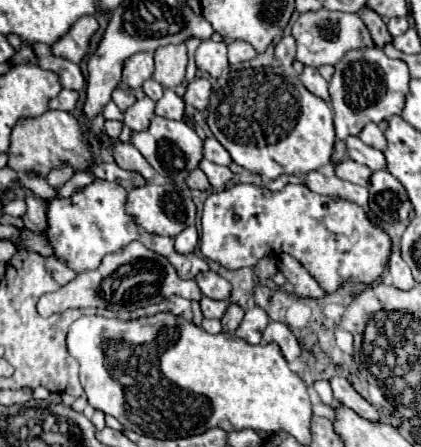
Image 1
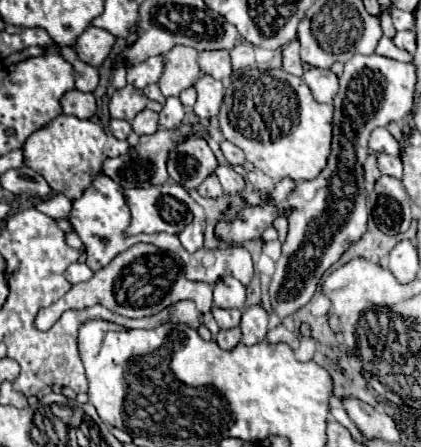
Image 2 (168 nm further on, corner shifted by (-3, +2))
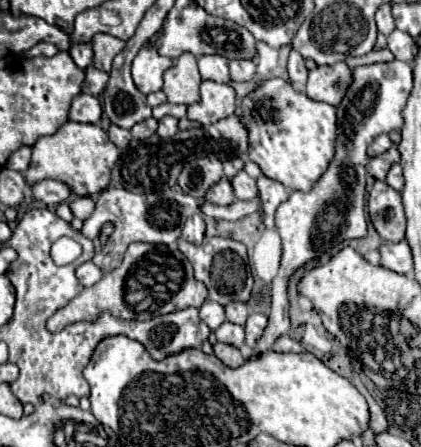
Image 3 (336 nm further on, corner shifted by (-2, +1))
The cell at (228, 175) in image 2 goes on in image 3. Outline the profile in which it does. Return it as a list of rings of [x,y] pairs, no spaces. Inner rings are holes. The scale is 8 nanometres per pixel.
[[[238,171],[232,179],[230,179],[232,187],[234,187],[234,195],[236,199],[252,199],[258,195],[258,187],[256,181],[252,177],[246,175],[246,171]]]

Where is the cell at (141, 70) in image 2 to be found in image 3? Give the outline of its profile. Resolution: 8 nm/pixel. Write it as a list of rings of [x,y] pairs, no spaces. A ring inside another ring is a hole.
[[[144,43],[140,53],[132,61],[132,79],[134,85],[144,93],[160,91],[162,89],[162,75],[168,67],[172,67],[174,61],[170,57],[162,57],[154,51],[154,45]]]

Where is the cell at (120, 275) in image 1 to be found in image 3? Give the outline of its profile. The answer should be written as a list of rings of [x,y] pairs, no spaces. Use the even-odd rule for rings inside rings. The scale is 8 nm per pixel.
[[[132,243],[124,253],[122,263],[114,271],[104,273],[104,277],[96,285],[86,287],[82,293],[70,299],[64,307],[60,307],[46,321],[46,329],[50,333],[56,333],[70,323],[96,319],[100,311],[110,311],[114,317],[120,317],[120,319],[144,321],[164,313],[172,313],[176,309],[186,309],[186,307],[198,309],[202,307],[206,299],[208,299],[206,285],[194,281],[190,261],[178,249],[170,251],[166,245]]]

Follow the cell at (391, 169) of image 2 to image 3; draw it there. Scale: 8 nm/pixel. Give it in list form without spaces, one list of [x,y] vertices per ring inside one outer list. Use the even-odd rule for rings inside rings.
[[[394,163],[394,165],[390,167],[390,171],[388,171],[388,175],[386,175],[386,183],[388,183],[390,187],[394,187],[396,191],[402,191],[404,179],[402,179],[402,169],[400,169],[398,163]]]

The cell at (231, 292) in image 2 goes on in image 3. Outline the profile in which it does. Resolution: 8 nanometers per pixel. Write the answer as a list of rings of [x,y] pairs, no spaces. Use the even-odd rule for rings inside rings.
[[[230,301],[224,307],[224,311],[226,311],[226,319],[230,323],[238,323],[238,325],[244,325],[246,323],[246,317],[248,317],[246,303],[242,303],[242,301]]]

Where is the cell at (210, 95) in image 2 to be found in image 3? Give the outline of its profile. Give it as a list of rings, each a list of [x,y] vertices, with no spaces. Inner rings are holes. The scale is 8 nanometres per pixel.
[[[202,81],[200,101],[188,105],[188,119],[198,121],[200,125],[210,125],[224,117],[234,115],[234,111],[236,111],[236,93],[230,85]]]

